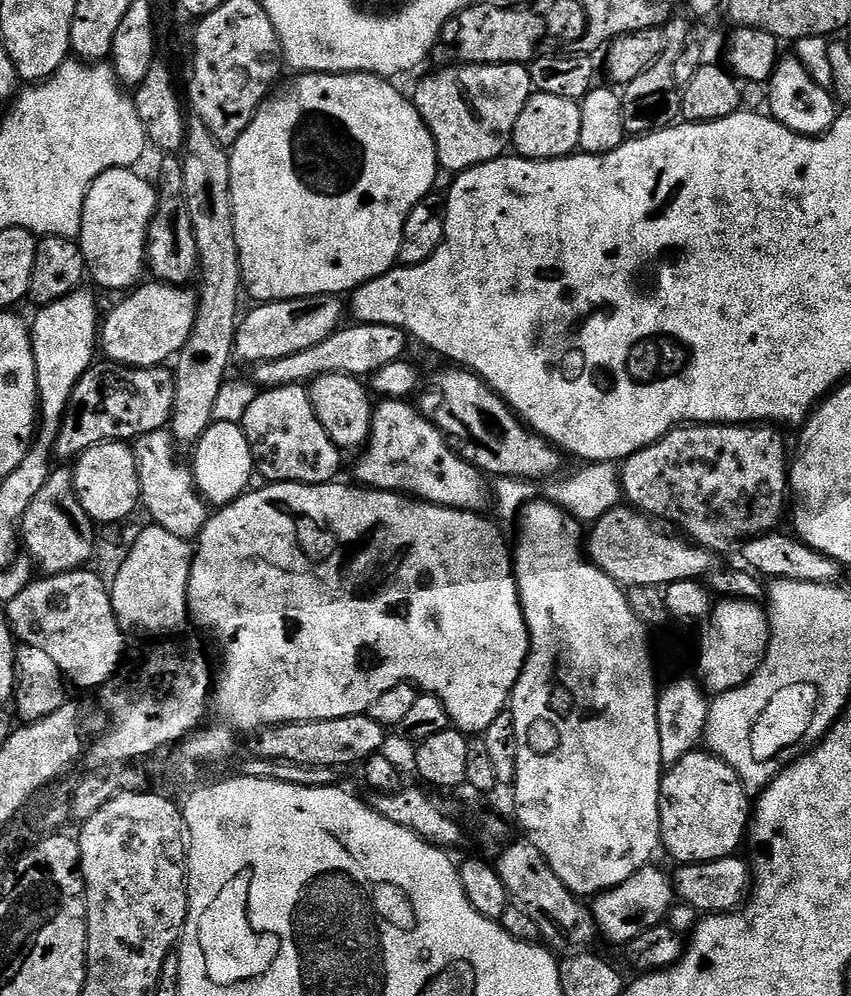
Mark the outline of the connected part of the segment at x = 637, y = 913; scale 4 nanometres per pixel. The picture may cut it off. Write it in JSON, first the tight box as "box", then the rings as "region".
{"box":[590,866,674,946],"region":[[[649,866],[635,872],[618,887],[600,893],[593,899],[590,911],[599,935],[616,943],[617,946],[623,946],[643,930],[663,923],[673,903],[674,889],[669,875],[656,869],[655,866]]]}

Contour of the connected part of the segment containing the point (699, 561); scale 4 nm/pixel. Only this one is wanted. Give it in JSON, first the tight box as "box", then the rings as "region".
{"box":[586,504,720,589],"region":[[[626,504],[611,508],[591,528],[586,538],[587,555],[596,567],[621,586],[659,589],[683,580],[699,581],[720,566],[719,557],[708,549],[693,544],[683,535],[670,534],[659,521]]]}

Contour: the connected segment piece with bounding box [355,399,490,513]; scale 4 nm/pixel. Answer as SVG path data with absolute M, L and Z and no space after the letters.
M381 399L375 405L372 413L372 432L368 435L368 443L366 445L366 453L356 464L356 480L357 485L366 488L376 488L379 492L398 492L407 494L417 500L425 500L428 504L437 504L438 506L446 506L447 508L461 508L463 512L479 512L485 511L484 507L489 507L490 504L490 484L486 479L485 473L481 472L479 468L475 468L472 464L467 464L463 458L460 457L459 452L450 443L447 436L444 436L438 429L428 421L424 415L420 413L419 407L415 403L408 400L385 400Z

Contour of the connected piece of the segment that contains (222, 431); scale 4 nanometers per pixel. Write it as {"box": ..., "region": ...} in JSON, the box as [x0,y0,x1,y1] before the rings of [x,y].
{"box":[190,419,254,506],"region":[[[217,419],[202,434],[202,438],[194,446],[196,452],[190,459],[192,476],[196,479],[196,489],[205,501],[212,506],[232,504],[245,492],[254,477],[254,465],[250,454],[250,442],[246,442],[246,434],[239,423],[231,424],[228,420]]]}

